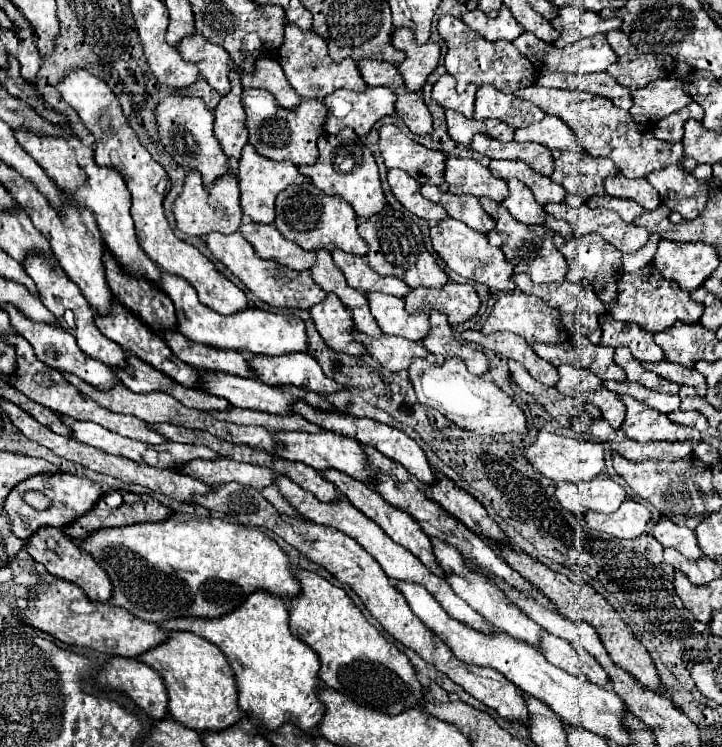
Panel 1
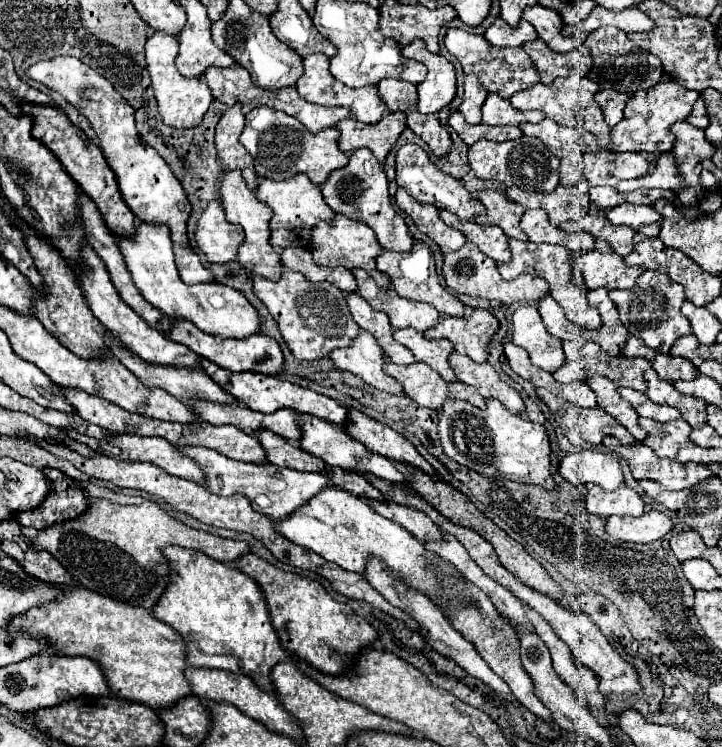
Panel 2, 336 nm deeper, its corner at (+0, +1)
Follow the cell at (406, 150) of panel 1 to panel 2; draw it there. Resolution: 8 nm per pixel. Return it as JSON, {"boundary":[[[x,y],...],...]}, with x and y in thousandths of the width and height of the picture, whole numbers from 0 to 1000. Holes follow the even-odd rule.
{"boundary":[[[573,191],[557,194],[548,205],[548,245],[551,245],[551,250],[560,250],[576,269],[596,272],[607,280],[618,280],[618,282],[634,288],[637,293],[654,293],[657,288],[670,285],[670,277],[643,253],[643,248],[634,240],[629,240],[626,234],[607,226],[596,216],[593,205]]]}

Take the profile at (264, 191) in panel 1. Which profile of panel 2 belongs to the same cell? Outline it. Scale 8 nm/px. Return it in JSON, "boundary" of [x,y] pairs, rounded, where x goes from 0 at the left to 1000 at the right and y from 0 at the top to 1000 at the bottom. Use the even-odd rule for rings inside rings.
{"boundary":[[[407,234],[393,242],[380,242],[380,240],[360,240],[360,248],[355,250],[355,264],[368,272],[380,288],[374,293],[374,325],[385,333],[393,333],[399,328],[427,328],[427,312],[429,304],[438,301],[443,293],[460,293],[463,282],[452,274],[440,248],[435,248],[427,237],[421,234]]]}

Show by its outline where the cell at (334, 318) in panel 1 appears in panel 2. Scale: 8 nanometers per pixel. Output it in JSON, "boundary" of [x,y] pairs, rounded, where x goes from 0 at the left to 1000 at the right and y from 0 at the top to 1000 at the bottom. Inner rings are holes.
{"boundary":[[[499,440],[496,448],[485,456],[482,465],[471,465],[463,467],[457,473],[457,481],[463,483],[463,489],[474,497],[485,497],[496,505],[501,505],[510,515],[529,521],[535,526],[560,526],[554,521],[554,515],[532,499],[529,486],[532,486],[532,470],[529,465],[521,459],[518,448],[510,446],[507,440]]]}

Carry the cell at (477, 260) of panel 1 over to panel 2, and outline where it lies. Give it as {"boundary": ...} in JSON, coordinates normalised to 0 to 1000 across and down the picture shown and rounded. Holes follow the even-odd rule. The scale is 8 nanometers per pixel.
{"boundary":[[[645,323],[634,336],[618,339],[615,341],[615,357],[612,357],[618,382],[626,384],[634,392],[645,392],[654,398],[670,398],[670,400],[684,400],[693,403],[698,408],[709,408],[709,406],[731,406],[731,403],[742,403],[751,395],[759,392],[759,379],[742,368],[717,368],[709,376],[695,373],[695,368],[687,360],[687,349],[681,349],[679,344],[673,344],[657,325]]]}

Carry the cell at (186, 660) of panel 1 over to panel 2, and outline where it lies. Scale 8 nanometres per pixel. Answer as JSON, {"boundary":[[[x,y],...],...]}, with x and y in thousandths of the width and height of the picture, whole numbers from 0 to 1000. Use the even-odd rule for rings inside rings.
{"boundary":[[[97,786],[97,788],[91,788],[89,799],[83,799],[83,805],[66,807],[55,815],[39,818],[36,823],[19,826],[14,842],[33,845],[44,853],[61,850],[69,858],[69,866],[75,866],[75,874],[80,874],[80,877],[114,877],[114,880],[136,885],[144,893],[144,904],[147,904],[152,922],[166,936],[199,941],[216,952],[224,952],[224,949],[241,946],[249,936],[266,930],[266,922],[255,904],[255,898],[260,893],[255,853],[235,837],[219,831],[199,813],[180,813],[180,810],[155,805],[150,799],[139,799],[139,794],[127,794],[116,786]]]}

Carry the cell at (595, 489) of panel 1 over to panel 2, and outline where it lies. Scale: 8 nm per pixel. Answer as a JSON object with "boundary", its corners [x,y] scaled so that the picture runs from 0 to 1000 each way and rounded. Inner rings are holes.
{"boundary":[[[814,652],[809,663],[814,687],[834,695],[845,689],[873,689],[886,692],[892,687],[892,668],[873,652],[856,652],[853,657],[837,657],[831,652]]]}

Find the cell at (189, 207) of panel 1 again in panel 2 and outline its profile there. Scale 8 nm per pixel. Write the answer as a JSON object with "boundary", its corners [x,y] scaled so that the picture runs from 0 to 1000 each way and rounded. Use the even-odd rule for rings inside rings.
{"boundary":[[[291,269],[288,277],[280,282],[269,317],[277,336],[294,352],[321,349],[327,344],[332,323],[338,323],[338,312],[332,301],[313,296],[310,280],[302,269]]]}

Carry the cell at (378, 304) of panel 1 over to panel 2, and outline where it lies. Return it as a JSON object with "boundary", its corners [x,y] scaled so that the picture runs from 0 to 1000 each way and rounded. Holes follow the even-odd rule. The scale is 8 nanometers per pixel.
{"boundary":[[[571,438],[548,440],[546,443],[546,454],[551,459],[557,459],[560,465],[565,465],[579,483],[587,483],[601,497],[607,497],[618,510],[632,510],[632,502],[629,502],[629,497],[620,489],[620,475],[629,467],[629,462],[620,454],[596,456],[596,454],[590,454],[584,446],[579,446]]]}

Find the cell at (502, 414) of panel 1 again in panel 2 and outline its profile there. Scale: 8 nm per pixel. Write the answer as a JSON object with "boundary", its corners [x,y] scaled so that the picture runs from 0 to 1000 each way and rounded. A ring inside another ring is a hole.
{"boundary":[[[620,534],[607,550],[607,580],[615,606],[632,620],[657,625],[673,639],[698,636],[709,644],[742,647],[767,655],[762,636],[762,590],[753,569],[729,561],[726,556],[706,553],[690,534],[673,534],[673,548],[662,548],[648,537]]]}

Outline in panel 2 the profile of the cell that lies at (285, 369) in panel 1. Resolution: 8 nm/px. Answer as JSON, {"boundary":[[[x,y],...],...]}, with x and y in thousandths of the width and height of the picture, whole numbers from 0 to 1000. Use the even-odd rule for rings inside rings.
{"boundary":[[[238,430],[238,446],[233,446],[235,454],[263,465],[269,473],[277,473],[277,478],[319,494],[319,497],[355,497],[355,499],[368,499],[368,502],[385,502],[393,491],[393,475],[385,467],[385,456],[371,451],[371,448],[349,448],[341,454],[307,454],[299,448],[288,448],[277,443],[271,435],[260,430]]]}

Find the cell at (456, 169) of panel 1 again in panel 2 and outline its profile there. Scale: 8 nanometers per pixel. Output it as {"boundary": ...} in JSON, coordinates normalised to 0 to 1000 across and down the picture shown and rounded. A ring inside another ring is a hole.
{"boundary":[[[670,253],[659,261],[659,266],[673,277],[670,288],[659,288],[657,296],[670,301],[670,299],[684,299],[690,304],[695,304],[695,309],[704,317],[715,317],[729,323],[731,317],[726,317],[717,296],[720,296],[720,285],[726,282],[723,274],[717,274],[715,269],[709,269],[706,264],[701,264],[698,256],[690,253]]]}

